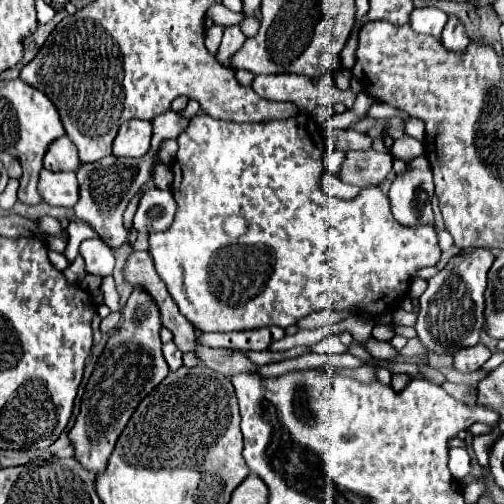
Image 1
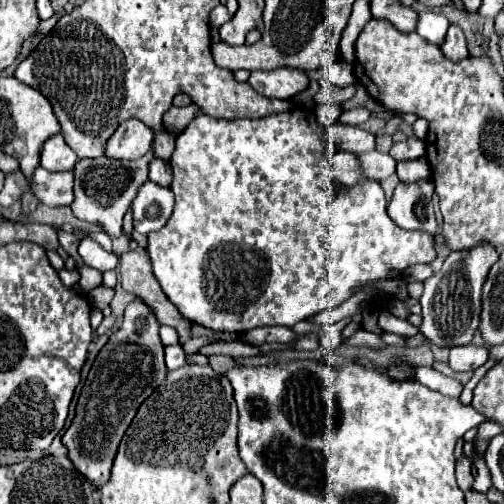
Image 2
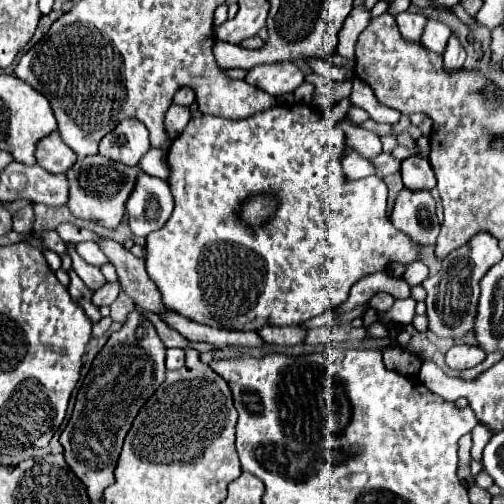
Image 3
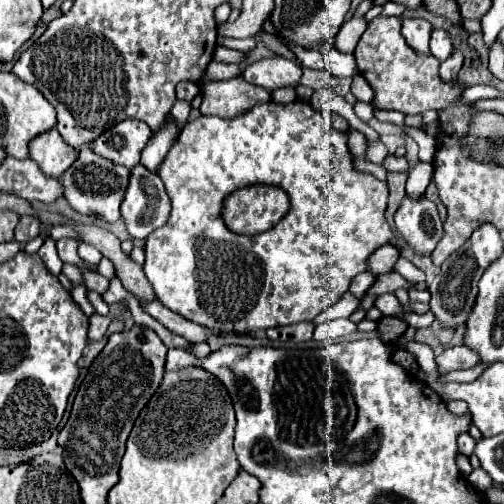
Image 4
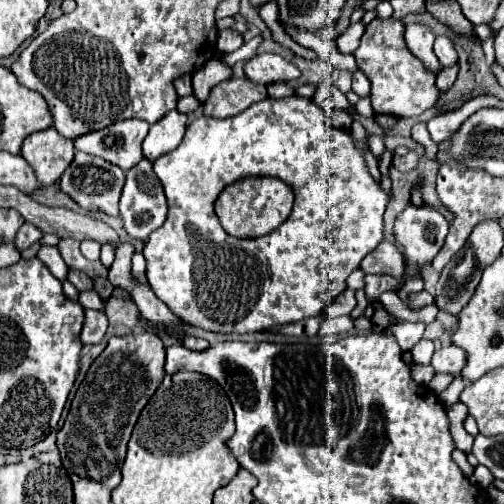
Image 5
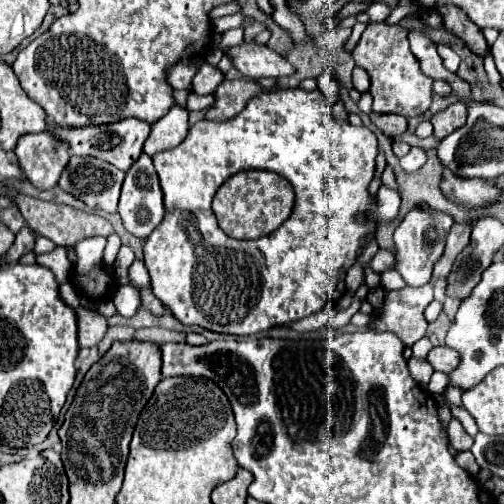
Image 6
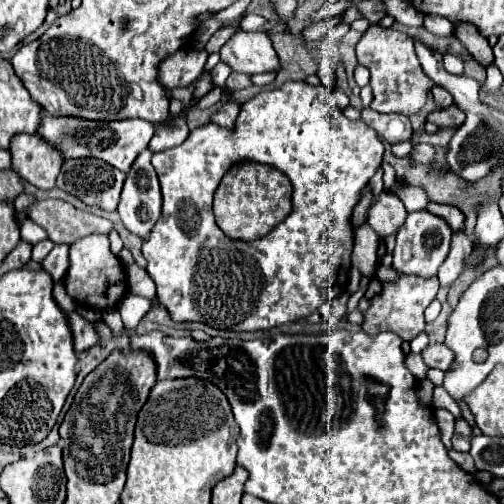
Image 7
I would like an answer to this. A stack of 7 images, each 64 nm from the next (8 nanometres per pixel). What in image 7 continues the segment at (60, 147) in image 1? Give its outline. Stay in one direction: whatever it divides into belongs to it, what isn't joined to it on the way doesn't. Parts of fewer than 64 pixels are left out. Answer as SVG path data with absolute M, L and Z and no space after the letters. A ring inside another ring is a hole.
M16 134L12 136L10 148L12 168L30 184L50 190L54 188L58 170L62 166L62 156L54 152L50 144L40 140L36 134Z

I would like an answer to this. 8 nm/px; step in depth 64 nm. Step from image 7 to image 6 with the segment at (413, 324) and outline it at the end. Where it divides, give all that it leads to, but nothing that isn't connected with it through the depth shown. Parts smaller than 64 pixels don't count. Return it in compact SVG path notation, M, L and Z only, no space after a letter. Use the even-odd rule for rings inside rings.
M434 282L420 288L404 286L400 290L388 290L380 312L370 314L368 330L394 332L404 346L412 346L426 334L428 322L424 320L424 308L434 300Z

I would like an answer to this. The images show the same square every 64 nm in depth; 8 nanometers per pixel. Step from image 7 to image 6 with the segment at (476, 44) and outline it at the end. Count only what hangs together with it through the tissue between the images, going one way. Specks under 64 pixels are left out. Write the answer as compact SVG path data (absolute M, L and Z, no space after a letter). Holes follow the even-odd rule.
M448 8L448 12L444 12L442 16L444 16L444 26L448 32L462 38L474 54L486 58L486 54L488 54L486 38L482 36L480 28L476 28L476 24L472 24L468 20L468 16L464 16L464 12L460 12L460 8Z

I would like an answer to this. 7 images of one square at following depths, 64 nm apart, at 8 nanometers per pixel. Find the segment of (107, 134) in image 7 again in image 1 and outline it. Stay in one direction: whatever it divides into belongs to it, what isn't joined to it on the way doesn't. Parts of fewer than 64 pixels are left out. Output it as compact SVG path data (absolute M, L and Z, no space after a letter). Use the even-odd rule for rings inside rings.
M128 120L120 126L120 130L114 138L112 156L140 158L148 152L150 138L152 138L152 122Z

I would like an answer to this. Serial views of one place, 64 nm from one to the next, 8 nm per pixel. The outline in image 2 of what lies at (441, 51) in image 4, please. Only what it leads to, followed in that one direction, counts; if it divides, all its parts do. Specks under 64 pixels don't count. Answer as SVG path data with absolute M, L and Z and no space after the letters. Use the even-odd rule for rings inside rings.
M420 12L420 24L416 28L416 32L430 44L440 46L446 38L448 32L448 20L444 20L444 16L440 14L432 14L432 12Z

